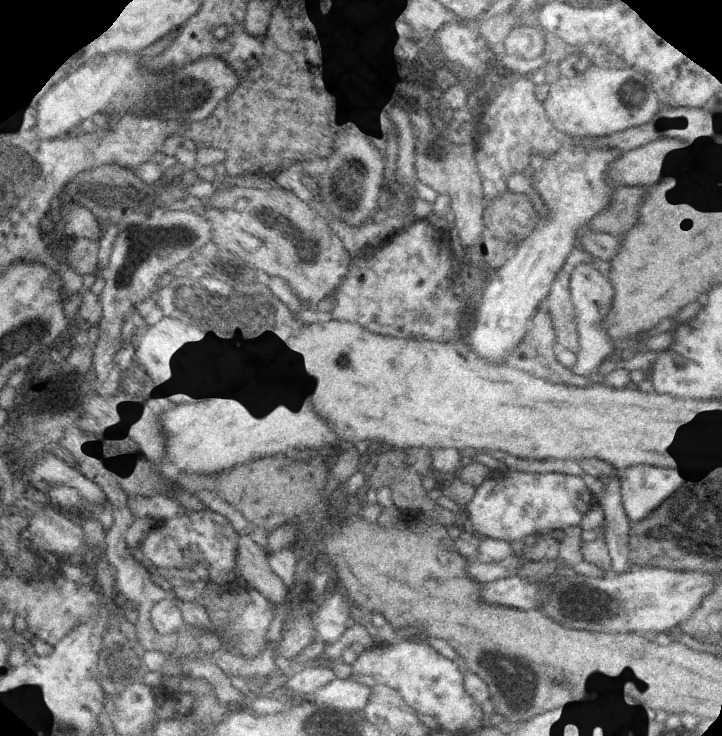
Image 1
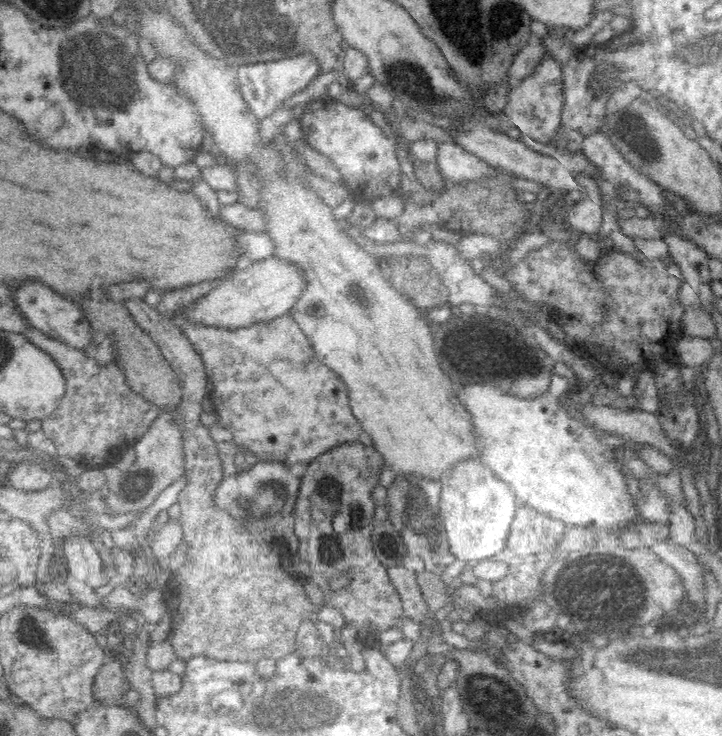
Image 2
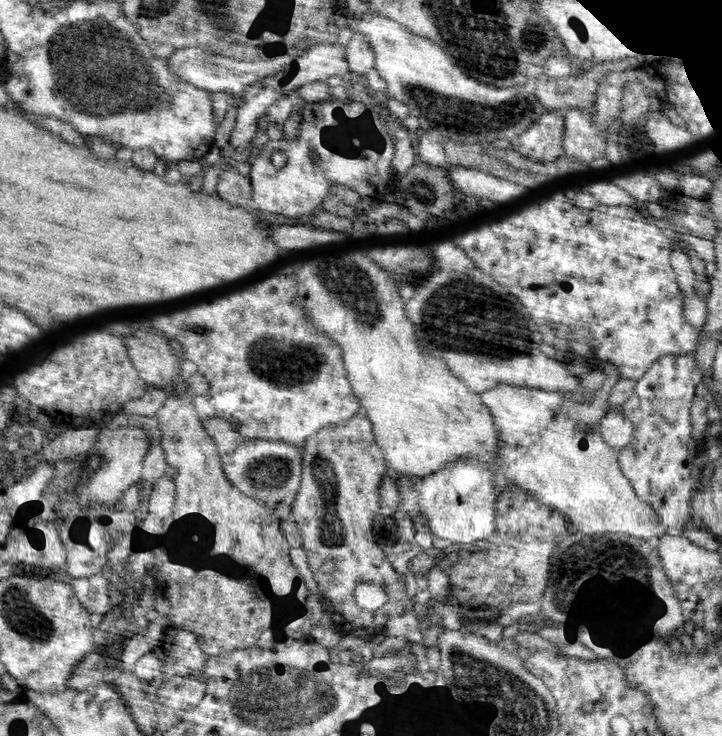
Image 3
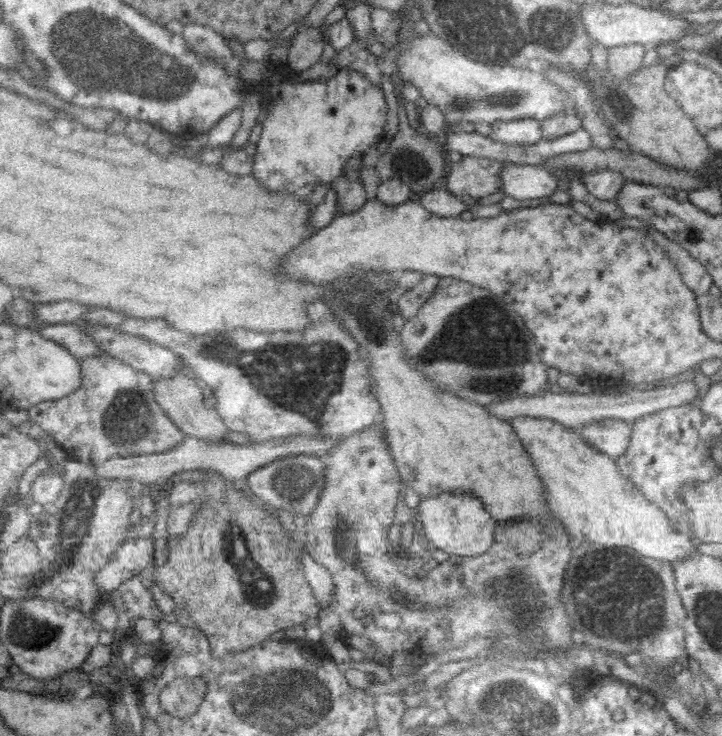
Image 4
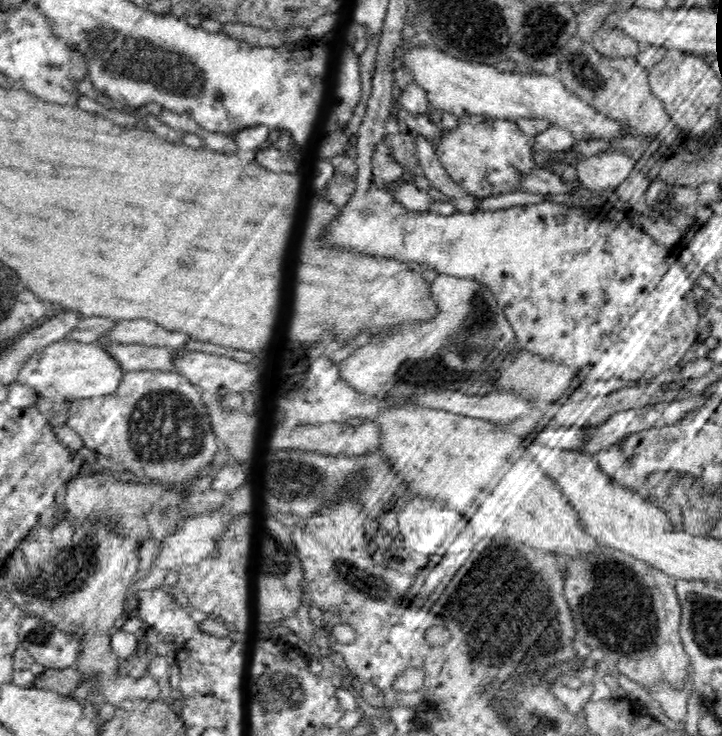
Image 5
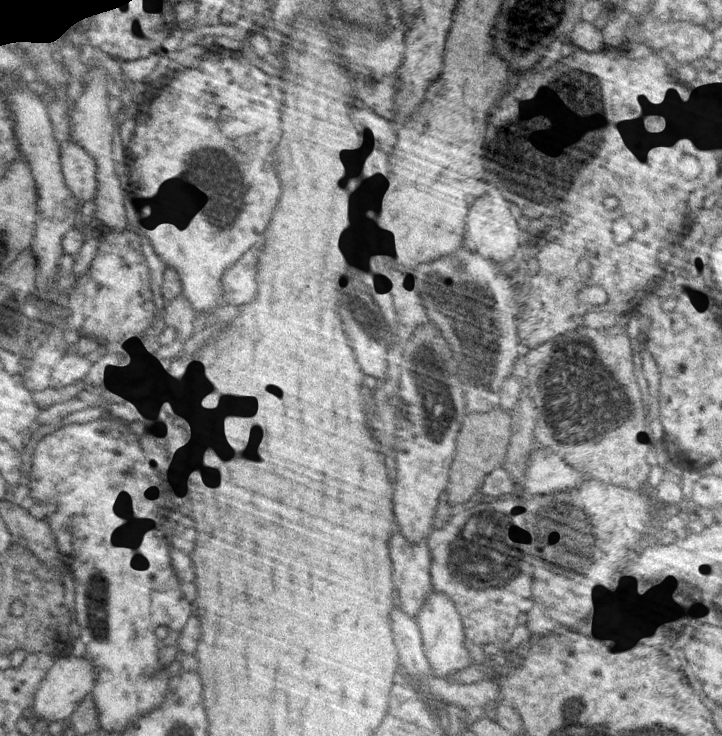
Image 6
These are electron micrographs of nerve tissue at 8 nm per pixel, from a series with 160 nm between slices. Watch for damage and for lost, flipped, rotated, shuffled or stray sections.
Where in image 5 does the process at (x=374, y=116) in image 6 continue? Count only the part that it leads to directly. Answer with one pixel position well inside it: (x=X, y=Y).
(x=614, y=431)

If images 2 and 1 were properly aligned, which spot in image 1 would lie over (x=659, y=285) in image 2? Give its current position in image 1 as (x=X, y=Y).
(x=235, y=644)

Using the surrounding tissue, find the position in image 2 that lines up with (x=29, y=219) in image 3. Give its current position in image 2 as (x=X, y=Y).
(x=31, y=211)

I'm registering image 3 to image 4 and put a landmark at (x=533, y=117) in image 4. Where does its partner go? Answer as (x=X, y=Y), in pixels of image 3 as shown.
(x=540, y=137)

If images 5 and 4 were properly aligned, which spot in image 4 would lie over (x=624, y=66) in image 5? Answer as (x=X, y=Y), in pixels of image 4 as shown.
(x=636, y=68)

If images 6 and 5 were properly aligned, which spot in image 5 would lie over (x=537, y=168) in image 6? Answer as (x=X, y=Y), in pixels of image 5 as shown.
(x=484, y=594)

